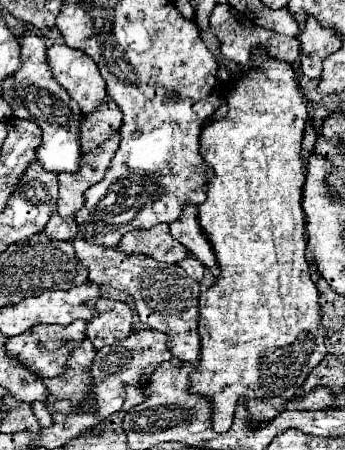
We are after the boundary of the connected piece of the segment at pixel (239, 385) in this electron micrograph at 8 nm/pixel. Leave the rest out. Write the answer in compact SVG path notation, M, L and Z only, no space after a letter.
M265 45L253 47L251 67L241 71L231 93L227 93L229 111L223 119L209 121L201 135L201 157L213 169L215 177L207 181L207 199L197 205L199 227L217 257L219 277L199 297L199 365L189 375L189 393L203 395L211 403L213 431L231 429L237 401L245 401L247 423L267 425L291 401L325 357L325 331L319 317L319 291L311 281L311 269L305 257L305 221L301 209L301 189L305 183L301 161L301 139L309 117L307 99L299 91L295 69L287 61L269 57Z

